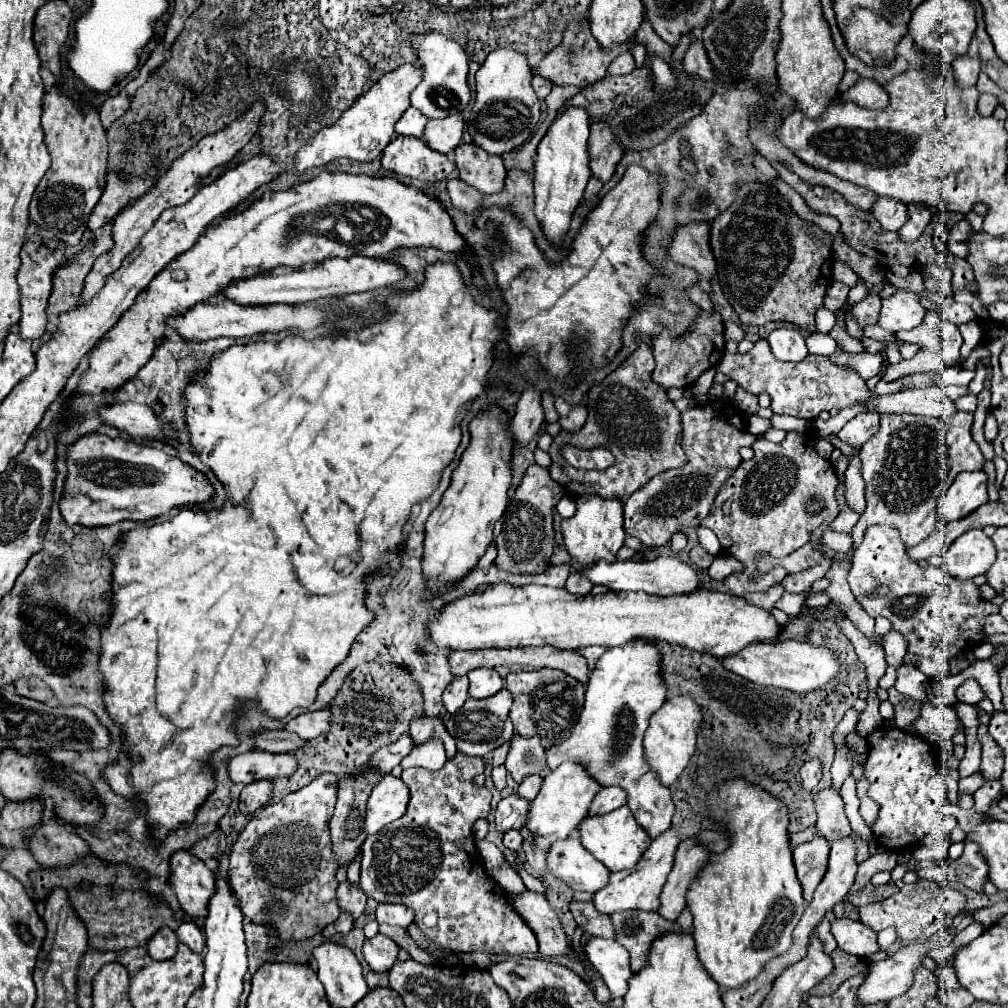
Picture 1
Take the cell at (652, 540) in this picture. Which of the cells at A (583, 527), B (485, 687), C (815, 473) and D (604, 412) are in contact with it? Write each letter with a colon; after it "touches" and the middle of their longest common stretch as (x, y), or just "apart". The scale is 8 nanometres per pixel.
A: touches (623, 518)
B: apart
C: touches (718, 492)
D: touches (671, 467)

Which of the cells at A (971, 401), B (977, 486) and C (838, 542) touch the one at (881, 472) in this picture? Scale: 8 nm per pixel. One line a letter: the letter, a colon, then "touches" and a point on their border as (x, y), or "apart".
A: touches (964, 411)
B: touches (948, 488)
C: touches (850, 548)

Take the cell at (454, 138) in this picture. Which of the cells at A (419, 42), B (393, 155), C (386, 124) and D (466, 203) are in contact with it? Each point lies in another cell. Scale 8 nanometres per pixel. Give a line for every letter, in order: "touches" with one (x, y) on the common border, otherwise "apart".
A: touches (446, 116)
B: touches (435, 149)
C: apart
D: apart

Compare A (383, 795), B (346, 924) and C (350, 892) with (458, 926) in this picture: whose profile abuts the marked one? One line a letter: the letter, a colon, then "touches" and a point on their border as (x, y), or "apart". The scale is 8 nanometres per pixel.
A: touches (401, 815)
B: apart
C: touches (363, 889)

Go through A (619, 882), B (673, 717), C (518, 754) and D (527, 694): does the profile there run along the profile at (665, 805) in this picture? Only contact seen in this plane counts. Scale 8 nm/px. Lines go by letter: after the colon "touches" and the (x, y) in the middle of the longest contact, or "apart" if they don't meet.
A: touches (661, 832)
B: touches (643, 749)
C: touches (545, 760)
D: touches (576, 722)

